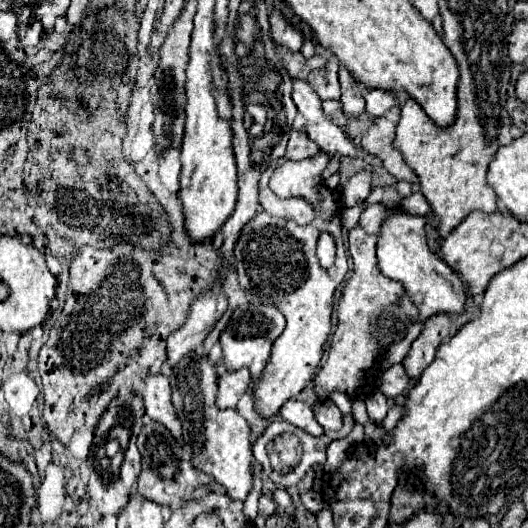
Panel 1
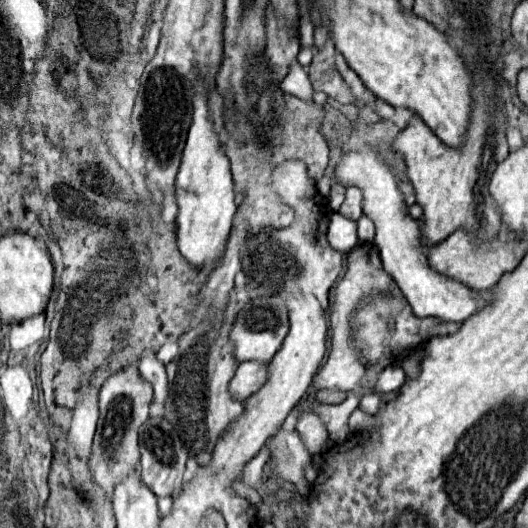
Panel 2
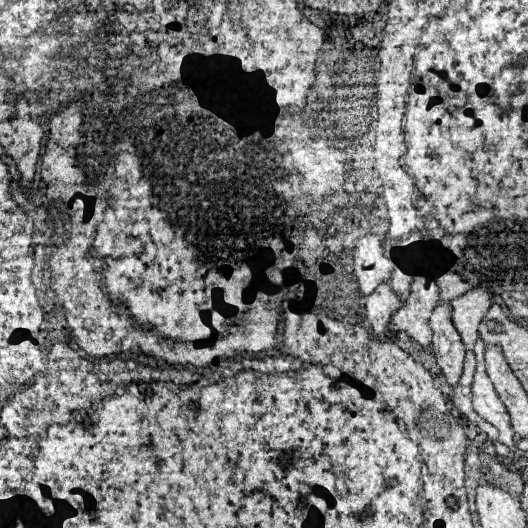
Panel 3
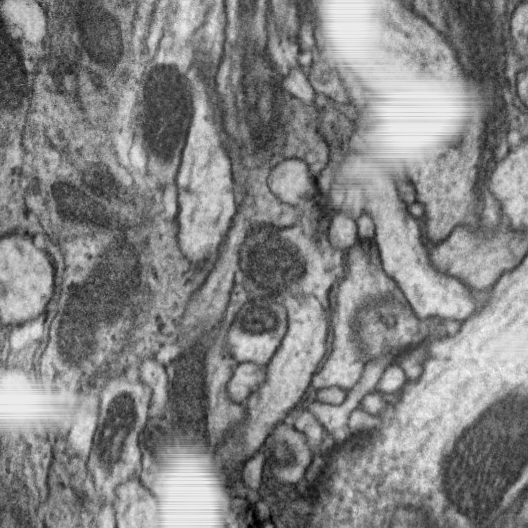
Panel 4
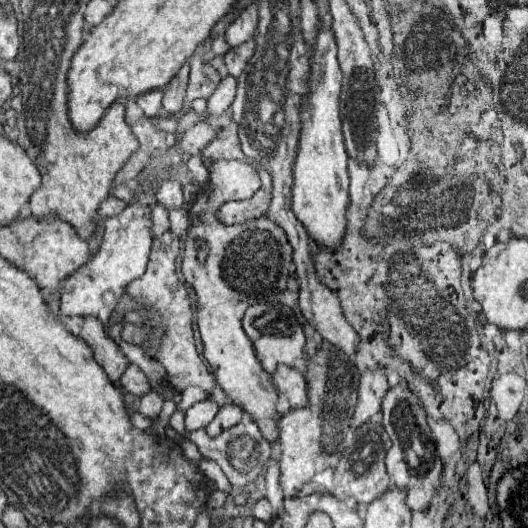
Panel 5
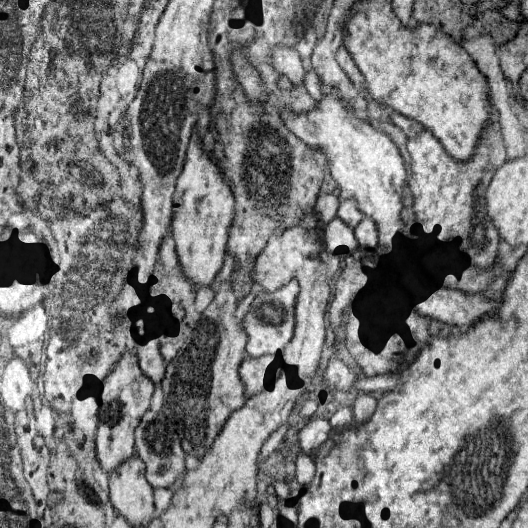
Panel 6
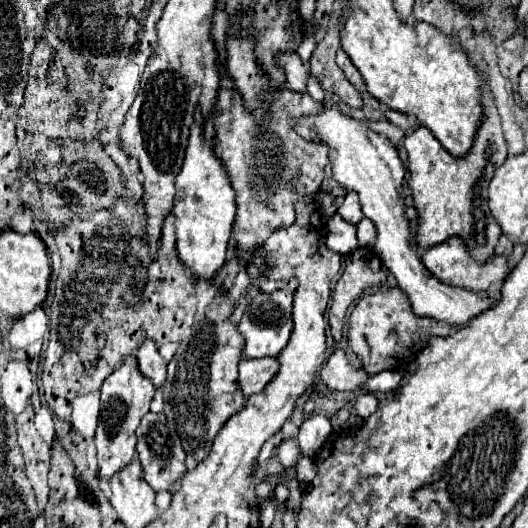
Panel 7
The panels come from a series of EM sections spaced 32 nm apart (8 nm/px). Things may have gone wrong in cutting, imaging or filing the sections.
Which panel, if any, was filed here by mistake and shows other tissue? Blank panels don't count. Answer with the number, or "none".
3

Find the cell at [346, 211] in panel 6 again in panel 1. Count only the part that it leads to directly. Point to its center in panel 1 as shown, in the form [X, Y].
[358, 189]

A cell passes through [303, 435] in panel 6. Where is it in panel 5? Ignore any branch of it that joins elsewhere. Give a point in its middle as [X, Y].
[228, 415]

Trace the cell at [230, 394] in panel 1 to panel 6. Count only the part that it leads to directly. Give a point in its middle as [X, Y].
[257, 373]

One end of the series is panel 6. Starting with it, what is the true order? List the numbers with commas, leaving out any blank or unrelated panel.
6, 7, 2, 4, 5, 1

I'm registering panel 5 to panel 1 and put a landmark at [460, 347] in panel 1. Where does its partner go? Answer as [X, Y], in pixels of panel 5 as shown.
[67, 347]

